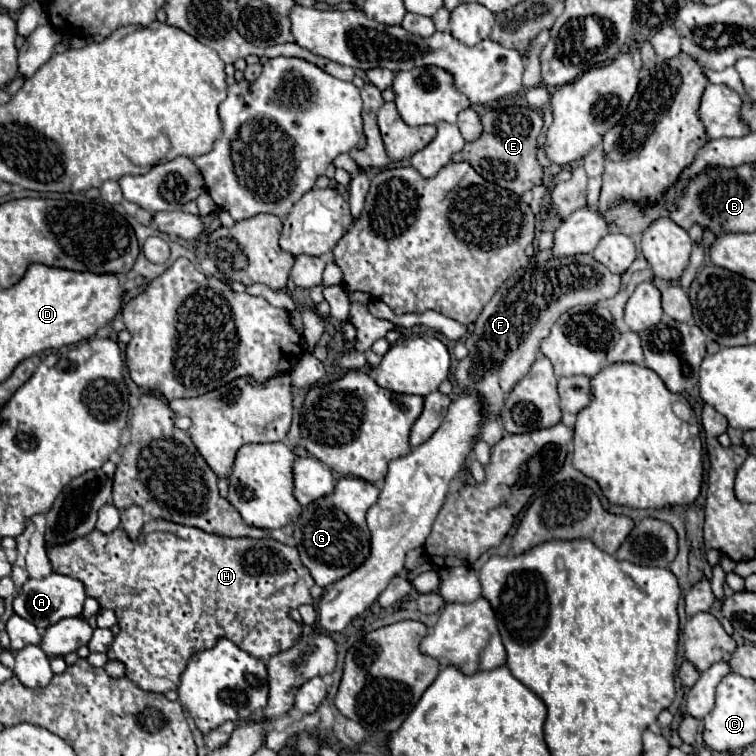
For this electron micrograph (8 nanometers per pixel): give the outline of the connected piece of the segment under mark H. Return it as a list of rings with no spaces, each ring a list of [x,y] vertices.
[[[154,519],[147,522],[136,541],[132,541],[122,529],[116,529],[112,535],[104,535],[104,533],[100,533],[100,531],[94,529],[84,539],[76,539],[76,543],[68,543],[64,547],[48,547],[48,557],[50,557],[52,567],[54,567],[56,573],[62,573],[62,575],[68,575],[68,577],[74,577],[74,579],[82,581],[88,597],[94,597],[100,603],[102,609],[112,609],[116,613],[118,625],[120,625],[120,633],[114,637],[114,643],[112,643],[112,647],[108,651],[110,653],[108,659],[122,661],[126,665],[126,677],[134,685],[138,685],[140,689],[152,691],[152,693],[166,693],[170,689],[178,689],[180,675],[184,673],[188,659],[194,653],[198,653],[198,651],[214,647],[216,641],[218,641],[218,637],[226,637],[226,639],[234,641],[242,651],[246,651],[246,653],[250,653],[252,657],[258,657],[258,659],[270,659],[278,651],[286,651],[302,635],[302,625],[296,623],[290,617],[290,611],[298,609],[304,603],[312,603],[310,587],[314,585],[314,579],[310,577],[310,573],[304,567],[304,563],[300,563],[296,547],[278,543],[276,539],[250,539],[250,537],[232,539],[232,537],[222,537],[222,535],[206,533],[202,529],[196,529],[196,527],[178,525],[177,523],[163,519]]]

